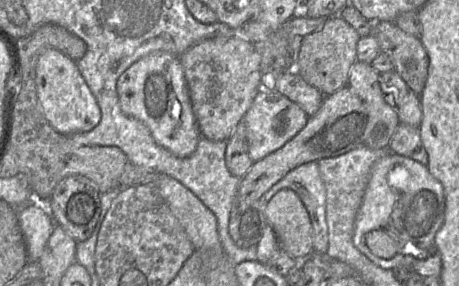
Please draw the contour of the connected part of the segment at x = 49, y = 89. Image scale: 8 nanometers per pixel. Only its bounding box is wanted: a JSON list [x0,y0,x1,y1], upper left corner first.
[35,48,101,135]

